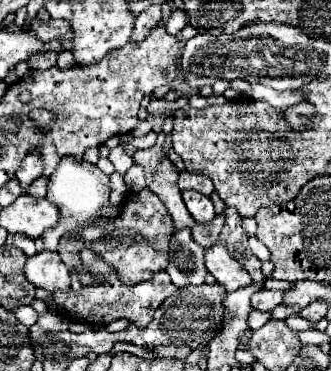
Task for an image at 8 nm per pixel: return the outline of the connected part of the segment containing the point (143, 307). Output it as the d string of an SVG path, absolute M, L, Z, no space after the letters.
M82 251L82 261L94 273L106 275L108 281L102 285L94 285L94 287L82 287L80 293L74 293L72 289L68 293L58 291L58 295L54 295L54 301L58 305L58 311L64 313L64 317L78 315L82 321L86 321L90 325L98 325L98 327L104 327L104 325L112 323L114 319L124 317L130 323L134 323L138 329L144 329L152 321L152 315L162 305L162 301L166 297L170 297L174 291L178 291L178 287L174 287L174 283L166 275L166 271L160 271L158 275L154 275L154 279L150 283L140 283L138 287L122 287L122 283L118 283L118 275L114 275L114 271L102 263L100 255L96 255L92 251Z

